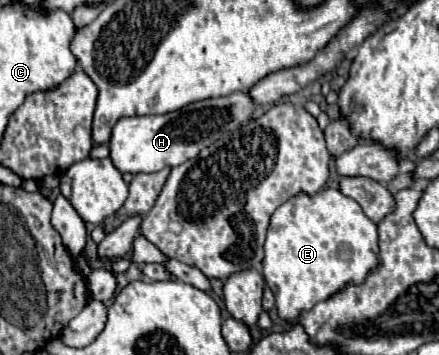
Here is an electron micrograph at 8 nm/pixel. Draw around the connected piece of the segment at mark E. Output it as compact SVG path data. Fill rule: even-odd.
M340 176L340 190L324 188L314 196L296 194L278 206L270 216L262 260L262 274L274 292L278 316L296 324L302 310L314 308L350 282L362 284L366 274L380 264L374 222L380 222L392 210L394 196L386 186L364 176Z

